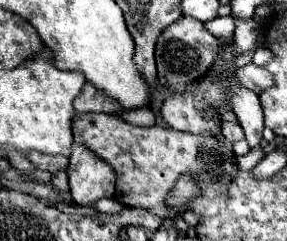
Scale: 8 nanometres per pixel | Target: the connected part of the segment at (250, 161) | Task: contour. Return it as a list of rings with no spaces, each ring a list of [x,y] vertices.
[[[258,147],[258,149],[254,149],[254,151],[250,151],[248,155],[244,155],[244,157],[236,157],[236,163],[238,163],[238,169],[252,169],[260,159],[264,157],[264,151],[262,151],[262,147]]]

